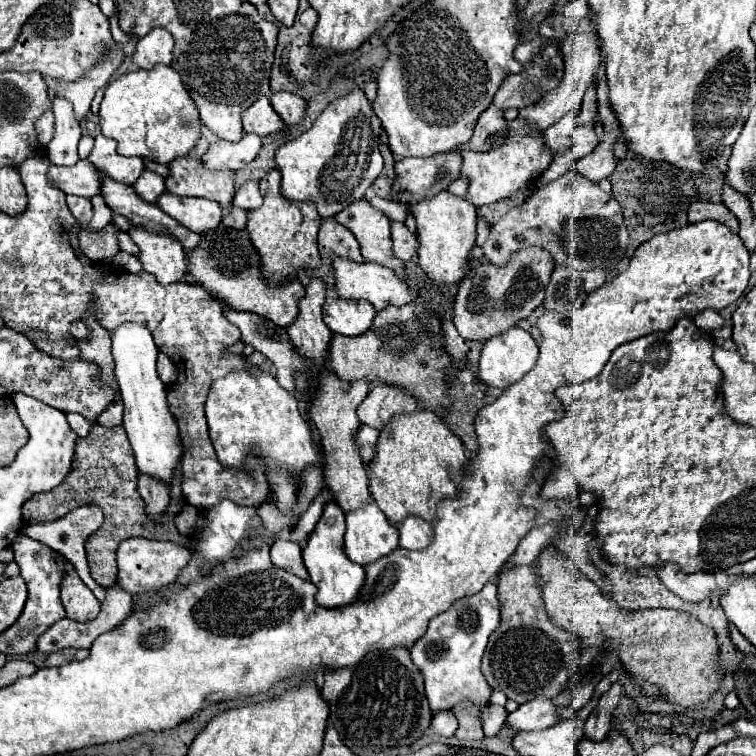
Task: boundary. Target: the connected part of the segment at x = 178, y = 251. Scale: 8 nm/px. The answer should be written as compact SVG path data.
M132 226L132 240L140 248L138 260L160 284L174 284L186 278L186 254L182 244L166 234L152 234Z

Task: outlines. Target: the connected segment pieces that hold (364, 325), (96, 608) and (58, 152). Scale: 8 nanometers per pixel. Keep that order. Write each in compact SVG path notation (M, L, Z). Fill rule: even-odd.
M326 298L324 304L324 322L334 334L342 334L342 336L364 334L370 328L374 316L376 310L368 302Z
M66 562L66 578L62 582L62 602L66 608L66 616L76 622L90 622L100 612L100 602L92 594L92 590L78 578L74 566Z
M52 96L52 108L56 114L56 132L52 142L46 146L48 158L52 164L76 164L78 156L78 140L82 136L80 122L74 116L74 108L68 100L60 96Z

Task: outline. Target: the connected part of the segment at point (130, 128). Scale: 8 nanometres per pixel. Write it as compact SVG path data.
M156 66L152 70L132 70L108 84L100 106L100 130L106 138L116 140L116 150L122 156L140 156L160 164L170 164L172 160L186 156L190 148L198 144L202 136L202 120L194 100L180 80L180 74L172 66Z

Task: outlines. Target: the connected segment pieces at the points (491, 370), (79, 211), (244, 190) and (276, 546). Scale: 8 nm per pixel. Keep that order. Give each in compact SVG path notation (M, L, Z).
M514 326L508 332L484 342L480 356L480 378L496 388L508 388L518 382L538 358L534 338Z
M68 196L68 208L74 214L74 218L78 222L82 222L82 226L86 226L86 222L92 220L92 204L88 198L80 198L80 196Z
M250 180L246 182L234 196L234 202L232 202L236 208L242 208L242 210L254 210L262 204L262 196L260 196L260 190L258 190L258 182L256 180Z
M278 538L270 548L272 562L300 578L308 578L306 566L302 562L302 548L296 542L290 542L286 538Z

